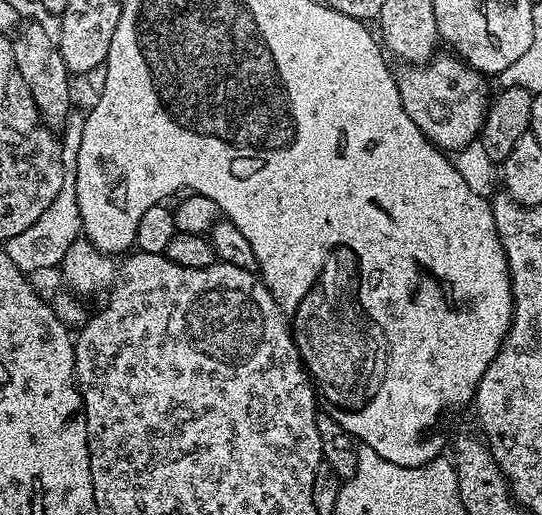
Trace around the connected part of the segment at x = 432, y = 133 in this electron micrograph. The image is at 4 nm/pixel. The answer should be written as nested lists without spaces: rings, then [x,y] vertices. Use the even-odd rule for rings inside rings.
[[[437,54],[427,62],[401,67],[396,76],[398,94],[406,114],[422,130],[427,140],[448,154],[475,141],[488,113],[490,91],[485,73],[471,68],[455,55]]]

